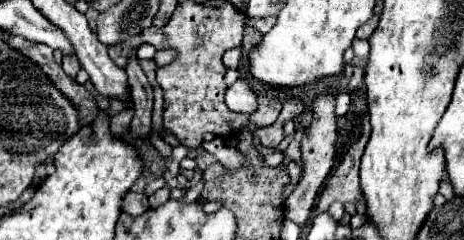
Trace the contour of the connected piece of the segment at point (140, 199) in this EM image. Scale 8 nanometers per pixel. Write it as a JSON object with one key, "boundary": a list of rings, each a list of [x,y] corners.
{"boundary":[[[128,192],[128,194],[124,196],[122,212],[130,214],[130,216],[140,216],[140,214],[144,214],[148,208],[150,208],[150,204],[148,204],[148,196],[146,196],[146,194]]]}

